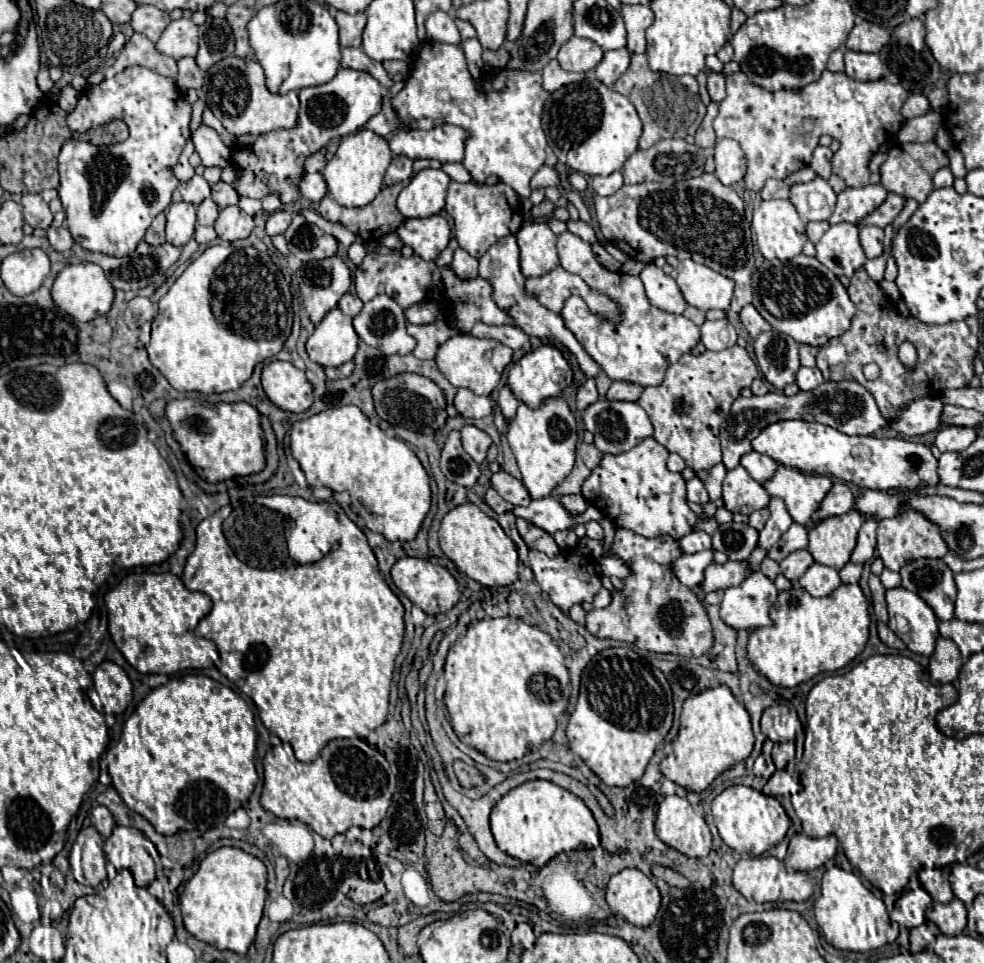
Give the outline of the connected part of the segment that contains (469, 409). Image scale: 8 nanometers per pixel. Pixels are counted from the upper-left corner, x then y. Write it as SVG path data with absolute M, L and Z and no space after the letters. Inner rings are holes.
M458 389L454 405L456 405L456 409L460 411L462 417L470 417L470 419L482 419L482 417L492 413L490 397L474 395L468 389Z

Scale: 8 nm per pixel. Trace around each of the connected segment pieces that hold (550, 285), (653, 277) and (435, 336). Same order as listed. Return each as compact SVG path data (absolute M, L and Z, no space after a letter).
M556 267L542 277L528 279L526 291L534 293L540 299L540 303L554 313L562 311L564 301L570 295L582 295L582 299L592 297L588 285L578 275L572 275L572 273L564 271L562 267Z
M648 263L642 273L640 273L640 279L644 283L644 289L646 289L646 297L648 301L666 311L666 313L674 313L674 315L680 315L686 307L686 301L676 285L676 281L666 275L660 267L656 267L654 263Z
M440 313L430 325L412 325L408 323L408 333L418 341L414 355L420 359L434 359L436 349L454 335L460 335L460 327L454 315Z

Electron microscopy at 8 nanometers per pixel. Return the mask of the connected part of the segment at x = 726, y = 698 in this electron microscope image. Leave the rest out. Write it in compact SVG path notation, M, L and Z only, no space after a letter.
M726 685L706 689L696 697L688 697L680 715L680 731L672 743L674 755L666 757L659 765L663 775L688 791L704 791L724 769L744 761L752 747L754 735L750 715L742 703L736 701Z

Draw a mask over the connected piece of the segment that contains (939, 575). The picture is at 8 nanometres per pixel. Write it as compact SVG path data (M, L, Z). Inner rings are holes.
M914 559L900 569L900 575L902 587L918 593L924 601L928 601L940 621L954 617L954 573L942 559Z

